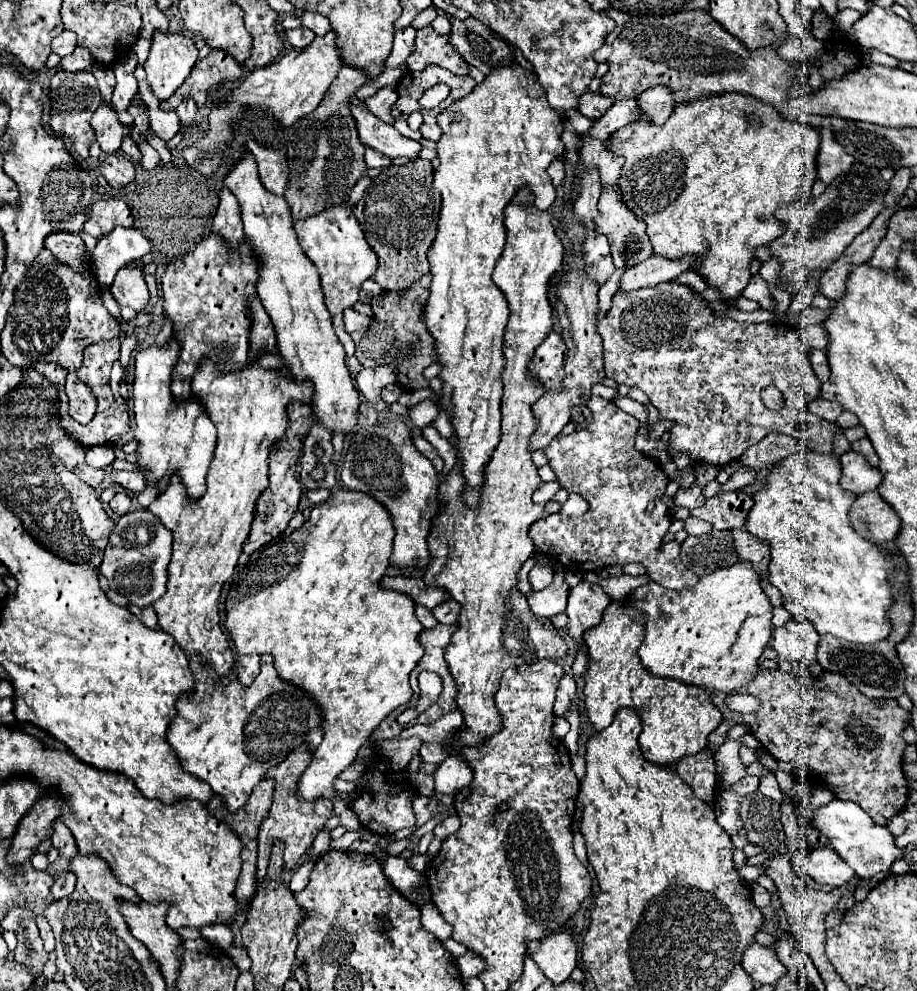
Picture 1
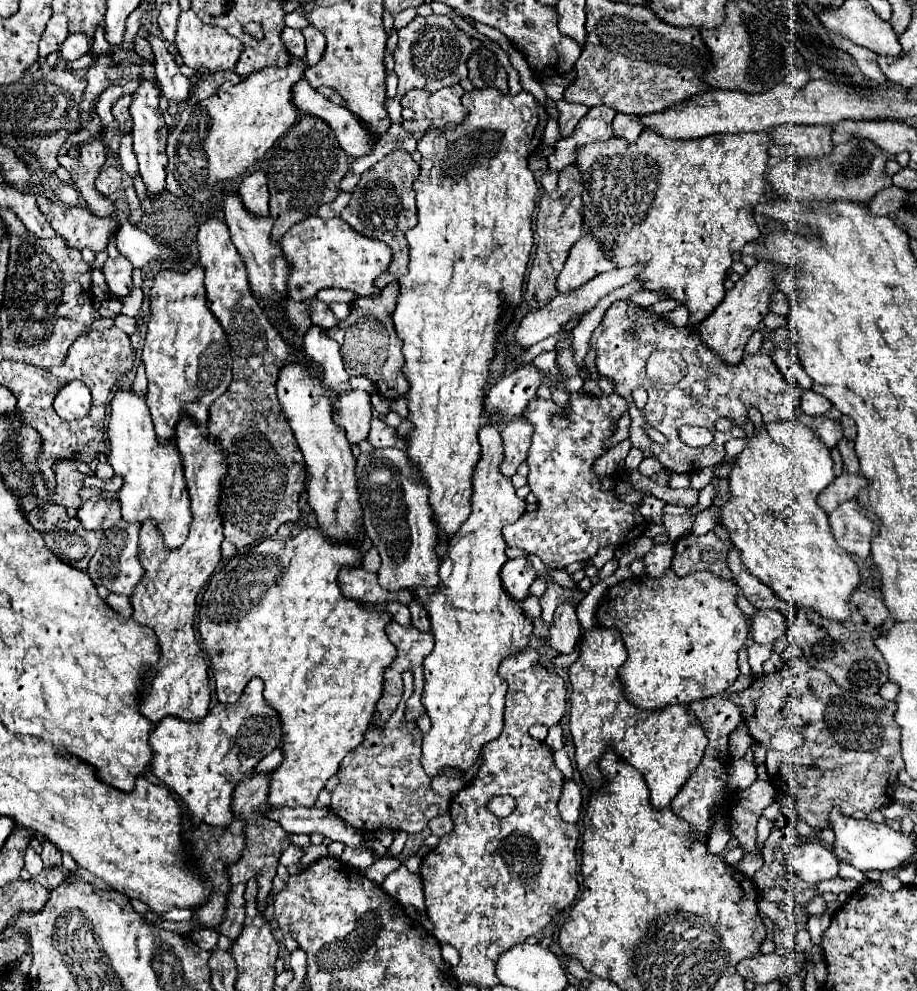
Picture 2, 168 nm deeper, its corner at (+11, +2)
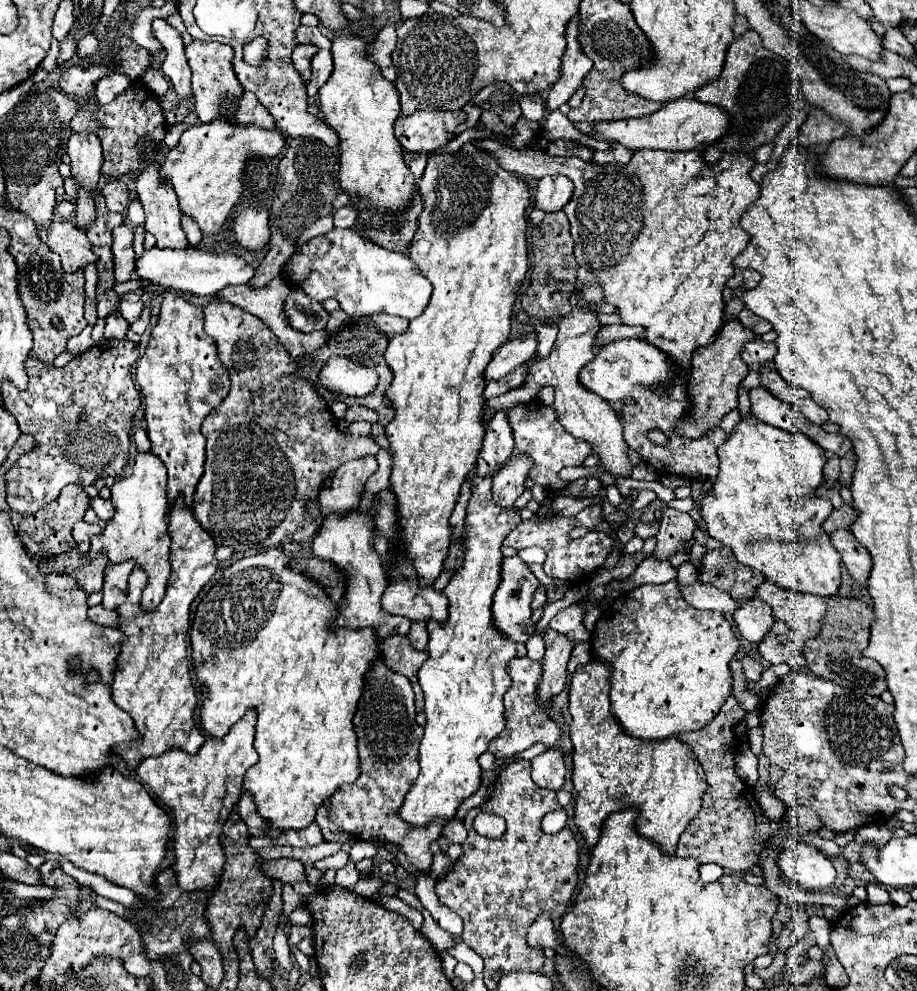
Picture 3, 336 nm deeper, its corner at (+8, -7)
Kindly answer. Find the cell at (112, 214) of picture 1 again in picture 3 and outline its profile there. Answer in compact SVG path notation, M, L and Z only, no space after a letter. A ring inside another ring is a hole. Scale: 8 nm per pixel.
M54 220L48 228L38 228L38 232L40 240L60 254L62 268L66 268L66 272L74 272L98 260L98 256L92 252L92 244L86 234L72 222Z

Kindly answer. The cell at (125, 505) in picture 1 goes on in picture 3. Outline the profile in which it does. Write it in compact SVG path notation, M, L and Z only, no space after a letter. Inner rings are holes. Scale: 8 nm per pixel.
M80 520L74 526L74 540L78 544L78 550L82 550L82 554L86 554L90 550L90 536L100 534L102 528L98 524L88 524L86 520Z

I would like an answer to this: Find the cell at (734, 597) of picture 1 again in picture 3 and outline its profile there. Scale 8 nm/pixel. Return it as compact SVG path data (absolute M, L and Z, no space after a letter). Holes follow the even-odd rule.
M670 580L666 584L638 586L614 600L596 622L592 648L594 658L598 656L602 662L612 664L612 714L622 728L636 738L668 738L684 730L698 730L718 714L732 694L730 660L738 652L740 640L734 634L732 622L728 622L722 612L690 606L682 596L678 580Z

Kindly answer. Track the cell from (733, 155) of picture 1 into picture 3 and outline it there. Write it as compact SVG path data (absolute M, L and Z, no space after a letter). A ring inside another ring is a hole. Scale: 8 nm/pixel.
M484 140L484 142L478 142L478 146L482 150L488 150L492 152L498 162L502 164L502 168L518 174L518 176L546 176L546 174L564 174L568 176L572 182L574 182L574 196L572 196L572 202L564 208L568 220L570 220L570 226L572 226L572 238L576 242L576 260L578 260L578 282L580 284L602 284L604 288L604 294L606 294L606 302L614 304L618 310L620 310L620 318L624 324L628 326L644 326L646 328L646 334L644 338L662 348L682 370L688 370L690 368L690 358L692 358L692 352L700 346L706 346L710 342L714 342L716 338L716 332L720 330L722 326L722 316L724 316L724 300L722 300L722 288L726 284L726 280L730 276L734 276L734 258L744 252L744 248L748 246L750 242L750 234L746 234L740 226L740 216L744 214L744 210L748 208L748 204L752 204L756 198L758 198L758 184L750 178L750 170L754 168L756 160L750 156L750 154L744 154L744 152L722 152L720 160L716 160L714 164L706 162L704 160L704 152L702 150L690 150L690 152L664 152L664 150L638 150L634 152L632 160L628 164L618 164L618 162L610 162L610 164L596 164L596 162L584 162L582 158L578 156L568 156L568 158L562 158L562 156L550 156L548 152L542 152L542 150L534 150L534 148L510 148L510 146L502 146L500 142L496 140Z

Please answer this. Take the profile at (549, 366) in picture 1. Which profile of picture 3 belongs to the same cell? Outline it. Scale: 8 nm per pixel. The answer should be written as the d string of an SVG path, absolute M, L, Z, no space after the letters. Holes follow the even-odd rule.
M498 410L486 424L486 436L478 454L478 476L492 476L512 454L514 434L508 420L508 410Z

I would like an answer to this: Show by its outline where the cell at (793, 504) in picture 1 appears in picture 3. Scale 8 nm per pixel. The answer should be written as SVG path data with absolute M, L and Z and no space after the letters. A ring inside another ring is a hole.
M756 418L742 420L722 450L718 450L720 474L710 492L700 498L700 508L708 534L728 546L740 564L756 568L766 580L784 590L830 598L840 590L842 562L830 544L830 536L822 528L822 522L834 510L828 498L818 496L826 464L822 452L824 450L808 436L768 426Z

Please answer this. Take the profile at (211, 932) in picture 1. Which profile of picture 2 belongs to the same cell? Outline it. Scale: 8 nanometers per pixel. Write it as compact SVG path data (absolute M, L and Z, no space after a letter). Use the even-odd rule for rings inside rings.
M171 909L167 913L161 915L161 919L167 919L167 921L189 921L191 919L191 909Z

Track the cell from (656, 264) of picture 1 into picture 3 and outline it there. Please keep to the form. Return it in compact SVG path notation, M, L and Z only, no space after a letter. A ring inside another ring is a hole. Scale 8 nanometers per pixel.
M532 330L526 336L508 340L506 346L502 346L496 354L494 360L486 368L486 380L500 380L508 372L512 372L516 366L532 360L538 350L538 332Z

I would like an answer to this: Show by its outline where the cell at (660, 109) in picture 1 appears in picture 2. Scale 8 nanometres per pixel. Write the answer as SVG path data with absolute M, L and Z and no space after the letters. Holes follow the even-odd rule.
M617 113L615 119L613 119L613 137L625 137L629 143L633 143L637 139L637 135L641 135L641 123L639 123L639 117L637 115L623 115L623 113Z

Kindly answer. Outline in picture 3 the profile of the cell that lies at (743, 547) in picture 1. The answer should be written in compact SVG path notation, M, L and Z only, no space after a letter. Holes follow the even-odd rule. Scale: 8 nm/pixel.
M772 582L768 584L760 584L756 594L754 594L758 600L764 600L772 612L774 612L774 628L768 632L766 640L762 640L762 644L758 646L760 654L770 662L770 664L780 664L780 662L786 662L792 654L796 652L802 652L804 648L804 642L810 638L810 636L816 636L818 634L818 628L820 628L820 622L824 618L824 610L826 610L826 600L822 600L820 596L802 596L802 594L794 594L794 592L786 592L778 586L774 586Z

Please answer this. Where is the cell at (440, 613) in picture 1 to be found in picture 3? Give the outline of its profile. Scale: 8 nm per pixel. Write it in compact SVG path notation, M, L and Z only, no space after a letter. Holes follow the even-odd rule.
M422 620L412 622L412 630L410 630L410 634L408 634L408 640L414 644L414 648L418 648L418 650L426 650L426 644L428 644L426 622L422 622Z

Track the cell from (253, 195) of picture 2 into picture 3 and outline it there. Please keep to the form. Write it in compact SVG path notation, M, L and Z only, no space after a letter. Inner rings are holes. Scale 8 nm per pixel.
M246 208L236 216L234 222L234 236L236 242L244 248L256 252L266 246L270 240L268 228L268 210L266 208Z

